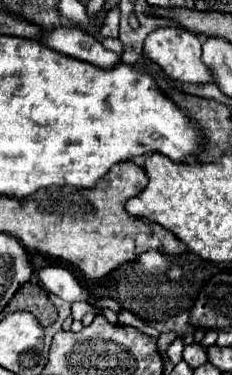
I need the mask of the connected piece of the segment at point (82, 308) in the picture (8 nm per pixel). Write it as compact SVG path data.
M74 302L71 307L71 313L74 321L78 321L81 320L86 313L96 315L97 311L85 302Z

